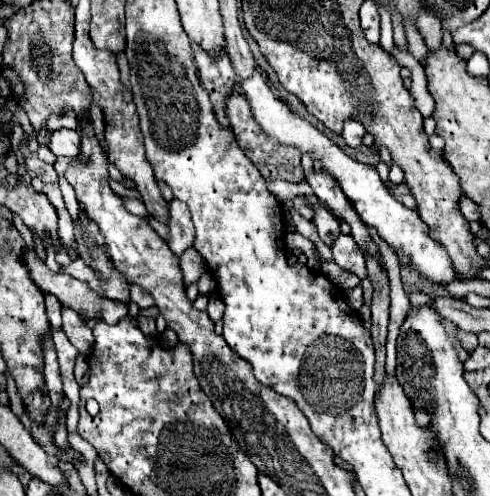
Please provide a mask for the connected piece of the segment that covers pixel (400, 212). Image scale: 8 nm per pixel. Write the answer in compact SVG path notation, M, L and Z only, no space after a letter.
M254 66L254 72L250 78L244 78L238 82L238 90L246 96L246 100L250 102L252 108L252 116L258 122L258 126L262 128L262 132L276 140L282 146L292 146L296 150L300 150L302 154L310 154L314 162L320 164L320 168L328 174L332 174L332 178L340 184L342 192L346 194L346 198L352 202L354 210L360 214L362 222L372 226L378 236L392 248L392 250L402 250L410 256L410 270L426 284L430 286L444 286L450 284L452 280L458 280L458 274L454 270L454 264L446 252L446 248L442 244L438 244L436 240L430 238L428 234L428 226L424 226L422 218L418 216L416 210L406 208L402 202L398 202L384 186L384 182L380 180L378 172L374 166L362 164L352 160L340 146L336 146L328 136L324 136L316 126L312 126L308 120L304 120L296 110L292 110L286 102L282 102L280 98L276 98L264 78L264 74L260 72L258 66Z

